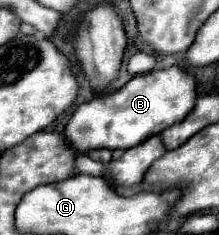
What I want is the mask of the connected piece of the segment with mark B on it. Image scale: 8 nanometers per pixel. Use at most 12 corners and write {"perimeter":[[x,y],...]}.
{"perimeter":[[175,65],[79,105],[79,153],[129,149],[183,121],[195,79]]}

